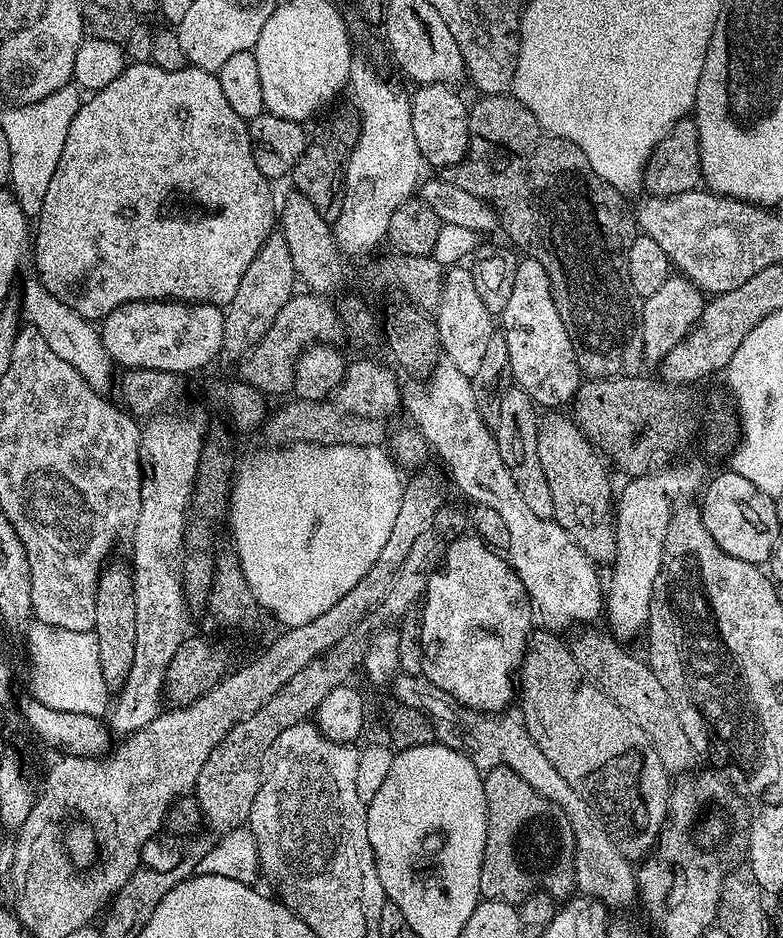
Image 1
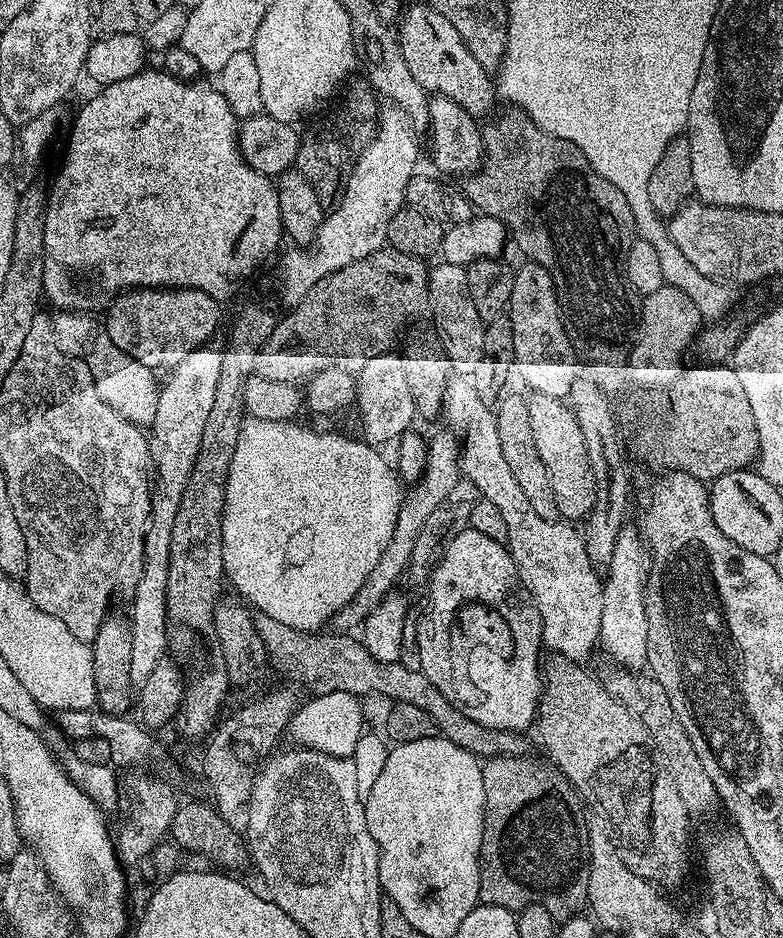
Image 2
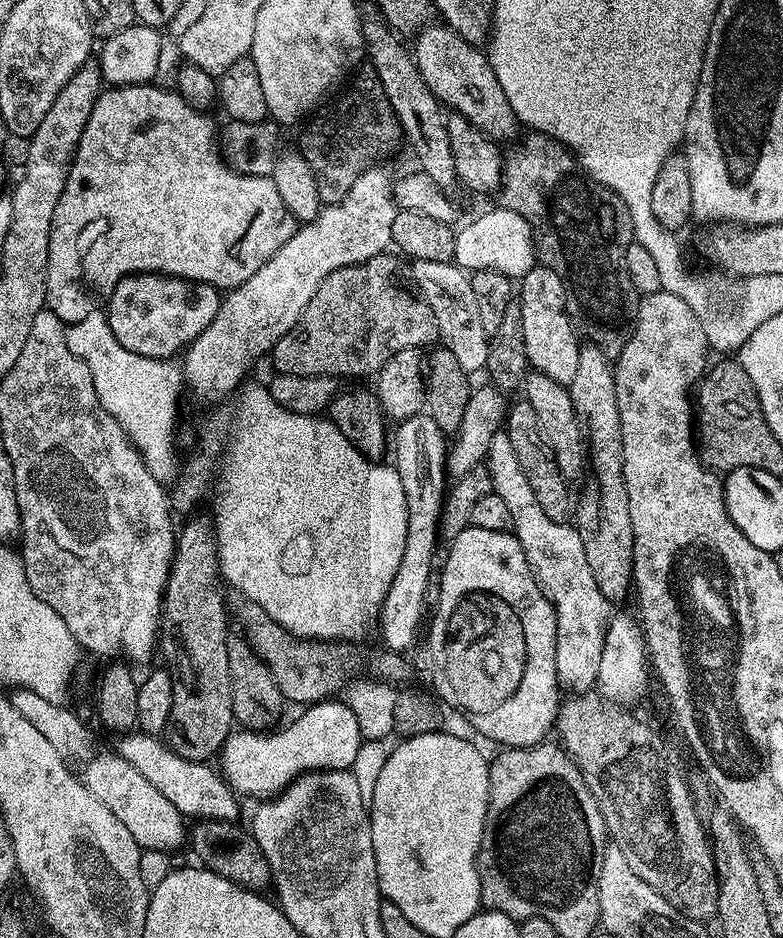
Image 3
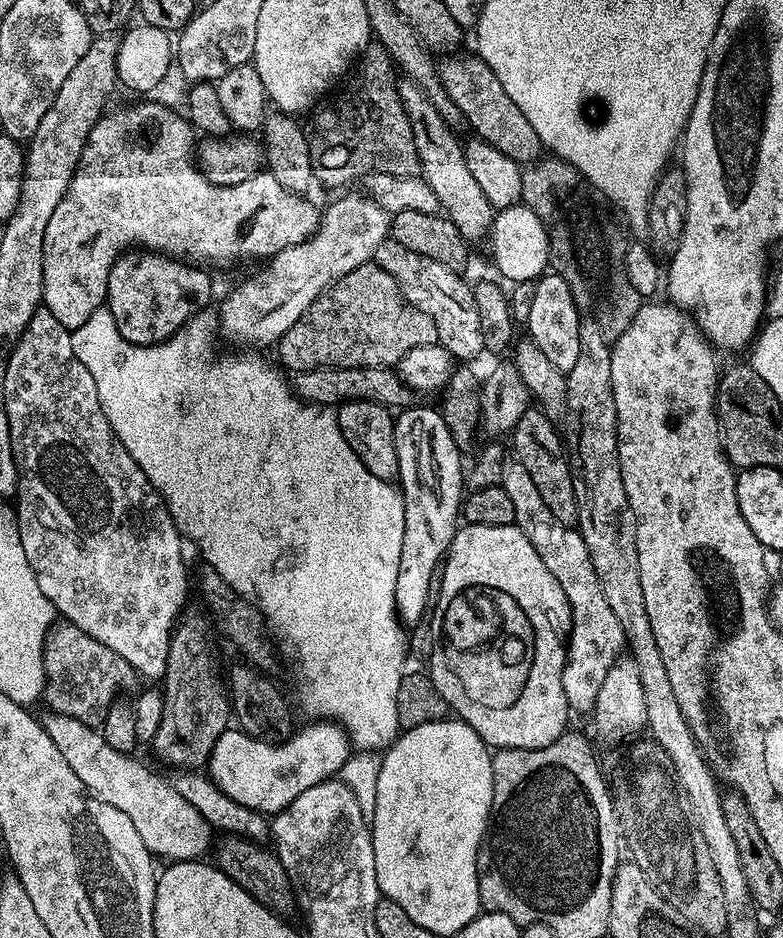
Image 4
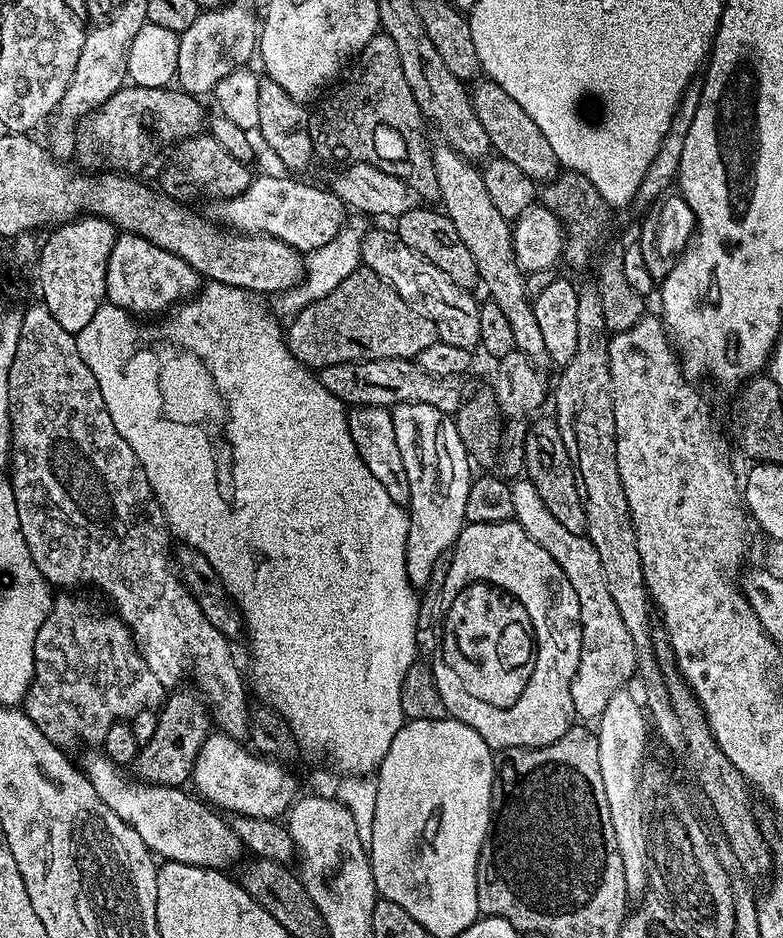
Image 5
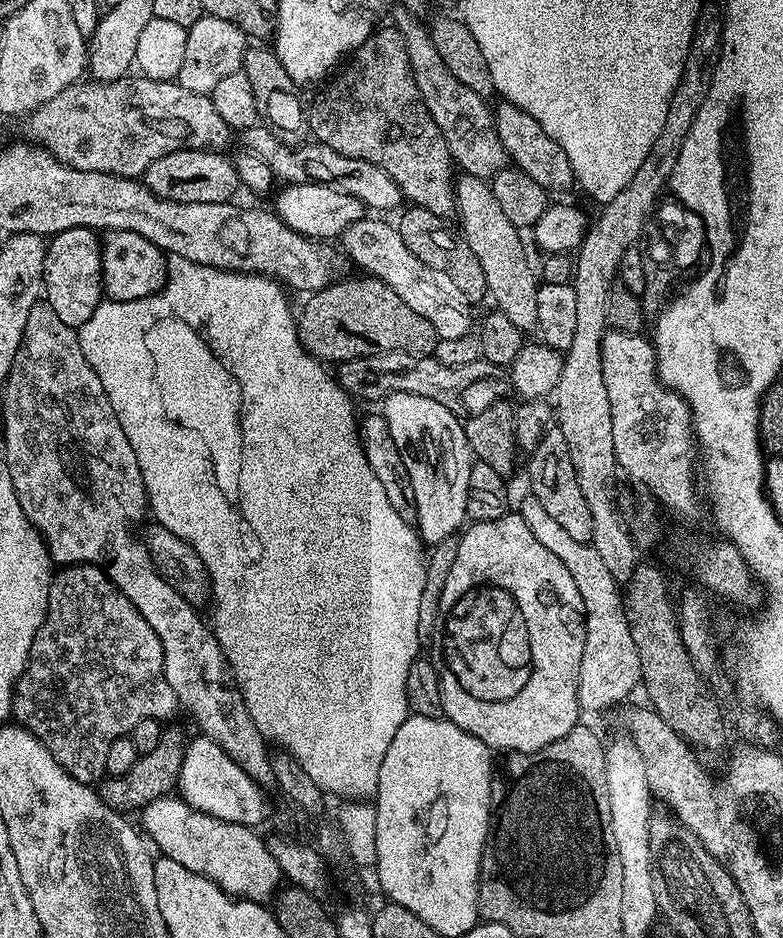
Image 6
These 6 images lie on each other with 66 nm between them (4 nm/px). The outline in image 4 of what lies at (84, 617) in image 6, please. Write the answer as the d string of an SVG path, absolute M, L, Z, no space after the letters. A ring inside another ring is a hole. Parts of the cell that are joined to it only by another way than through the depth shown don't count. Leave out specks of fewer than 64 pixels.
M67 622L53 623L48 629L47 636L44 637L44 695L43 703L48 703L47 707L58 714L66 714L70 718L78 718L78 722L91 724L93 726L103 725L108 707L121 695L127 688L132 688L138 681L138 674L122 658L102 642L90 638L78 626Z

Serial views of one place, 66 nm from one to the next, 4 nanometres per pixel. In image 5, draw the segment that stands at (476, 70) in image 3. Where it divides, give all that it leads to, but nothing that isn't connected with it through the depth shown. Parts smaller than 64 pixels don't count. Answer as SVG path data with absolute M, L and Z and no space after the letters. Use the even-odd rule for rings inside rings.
M480 78L471 85L470 95L474 114L478 114L478 122L482 122L486 136L492 143L492 152L499 159L514 162L514 166L518 166L522 174L537 182L547 182L558 175L562 165L554 154L550 141L546 139L546 134L538 130L534 118L530 118L530 114L526 114L526 110L522 110L522 106L518 106L518 102L514 102L514 98L510 98L510 94L502 90L502 86L498 86L493 80Z

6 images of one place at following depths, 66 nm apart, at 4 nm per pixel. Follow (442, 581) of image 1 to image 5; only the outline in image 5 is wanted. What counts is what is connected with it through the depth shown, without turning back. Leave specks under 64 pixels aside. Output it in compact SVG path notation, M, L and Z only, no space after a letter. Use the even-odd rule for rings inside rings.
M514 518L493 524L465 523L451 553L450 574L446 574L446 586L442 590L444 623L440 629L440 648L430 660L438 694L442 694L442 702L446 706L448 716L478 730L478 734L493 750L541 748L558 742L558 738L562 738L562 734L566 734L566 730L574 724L570 682L574 682L574 674L578 670L578 658L582 654L578 594L574 594L574 586L570 586L570 578L562 574L562 566L558 566L558 562L554 562L554 558L550 558L550 554L542 550L542 546L538 546L538 542L534 542L534 538L530 538L530 534L526 534L526 530L522 530L522 526Z

